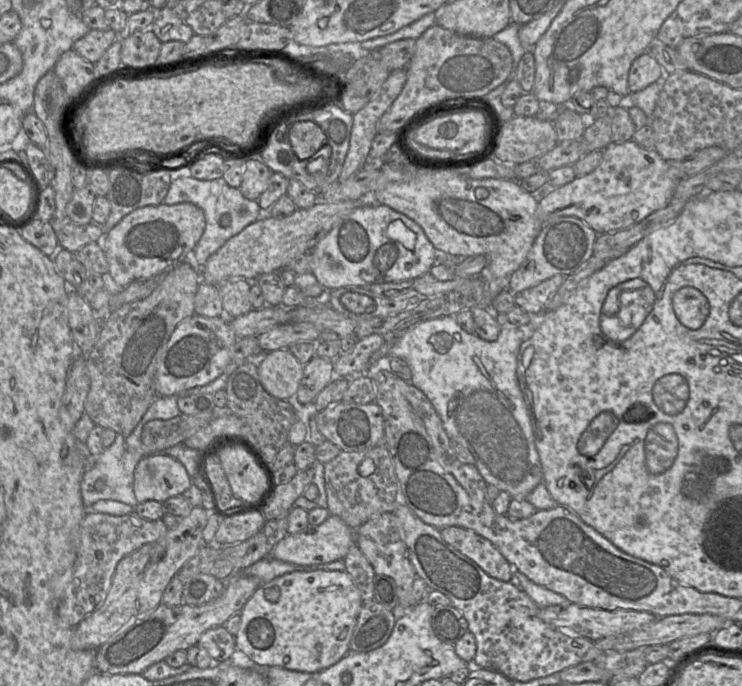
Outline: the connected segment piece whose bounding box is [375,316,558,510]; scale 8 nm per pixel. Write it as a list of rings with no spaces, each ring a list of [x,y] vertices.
[[[442,316],[417,323],[396,337],[392,342],[392,346],[390,347],[387,356],[382,358],[377,363],[377,367],[375,368],[390,369],[389,360],[391,357],[399,357],[404,360],[412,372],[411,383],[427,396],[437,414],[441,418],[443,427],[448,437],[454,441],[458,441],[472,453],[475,458],[475,465],[486,483],[496,486],[500,491],[509,493],[513,499],[527,499],[536,510],[548,510],[557,507],[558,503],[552,498],[545,484],[542,482],[543,472],[540,463],[540,457],[534,441],[530,415],[528,413],[528,409],[517,377],[517,357],[519,349],[524,339],[527,337],[527,331],[529,330],[530,329],[521,329],[513,324],[507,324],[501,327],[497,340],[486,341],[479,338],[475,334],[470,334],[463,330],[457,323],[454,316]]]

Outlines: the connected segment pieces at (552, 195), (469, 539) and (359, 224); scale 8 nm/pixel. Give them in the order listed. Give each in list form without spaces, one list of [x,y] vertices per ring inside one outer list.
[[[633,140],[611,142],[603,149],[602,161],[594,171],[555,188],[538,202],[538,217],[544,224],[559,217],[574,216],[583,220],[598,234],[626,229],[668,206],[680,180],[682,179],[671,173],[668,162],[656,150],[645,149]]]
[[[447,526],[439,530],[448,544],[473,560],[489,576],[504,582],[514,580],[513,566],[488,539],[459,526]]]
[[[374,201],[363,204],[343,217],[313,247],[312,273],[327,291],[345,286],[414,280],[435,263],[435,248],[423,229],[412,219]]]

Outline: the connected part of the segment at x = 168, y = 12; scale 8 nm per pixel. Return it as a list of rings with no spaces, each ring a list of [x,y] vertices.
[[[164,5],[156,11],[156,19],[149,28],[162,42],[181,41],[186,43],[194,32],[190,26],[176,15],[170,5]]]

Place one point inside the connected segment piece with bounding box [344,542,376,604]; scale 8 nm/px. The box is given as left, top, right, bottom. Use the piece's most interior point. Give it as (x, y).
(357, 565)

